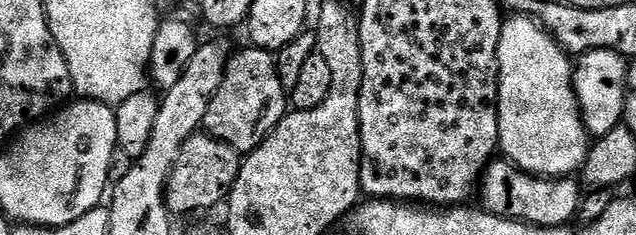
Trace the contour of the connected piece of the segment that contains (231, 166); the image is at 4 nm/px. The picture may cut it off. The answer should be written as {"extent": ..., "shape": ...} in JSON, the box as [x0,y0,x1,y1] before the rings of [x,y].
{"extent":[166,133,239,216],"shape":[[[195,133],[184,141],[166,182],[166,209],[171,216],[190,215],[193,211],[206,211],[209,207],[225,204],[238,176],[239,152],[224,141],[205,133]]]}

